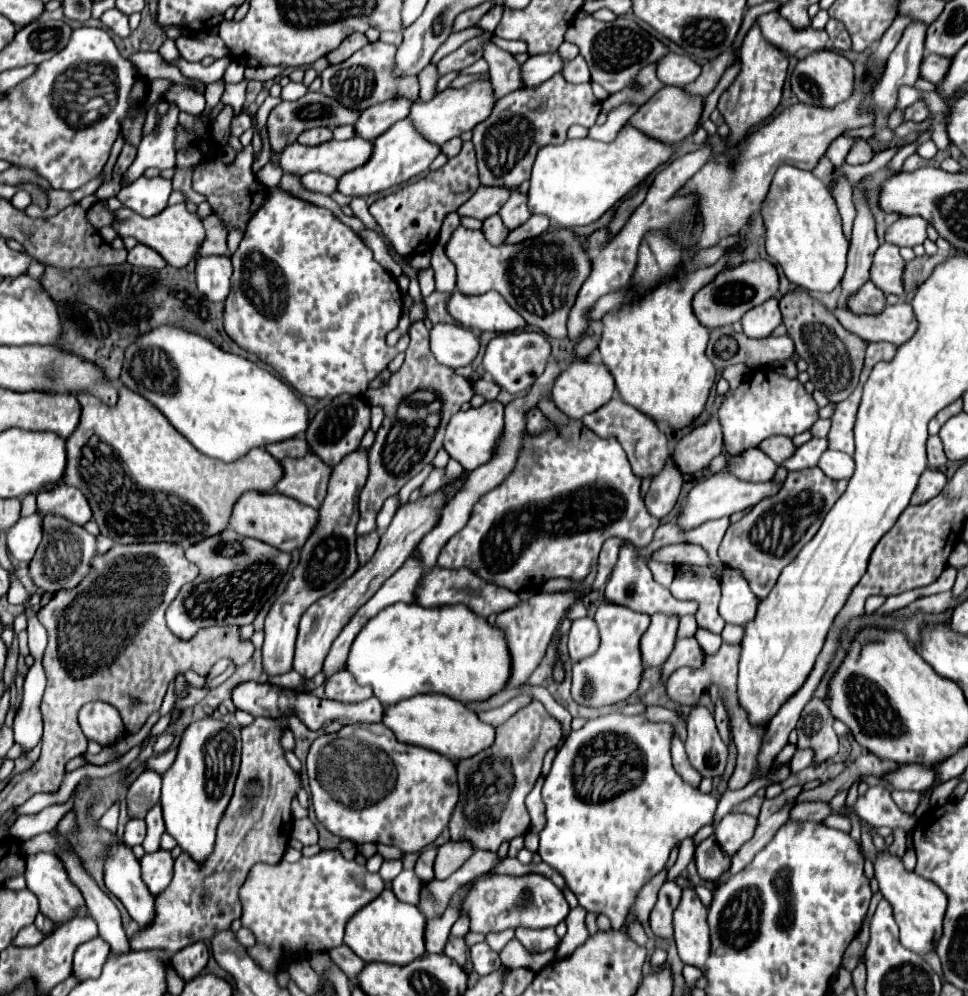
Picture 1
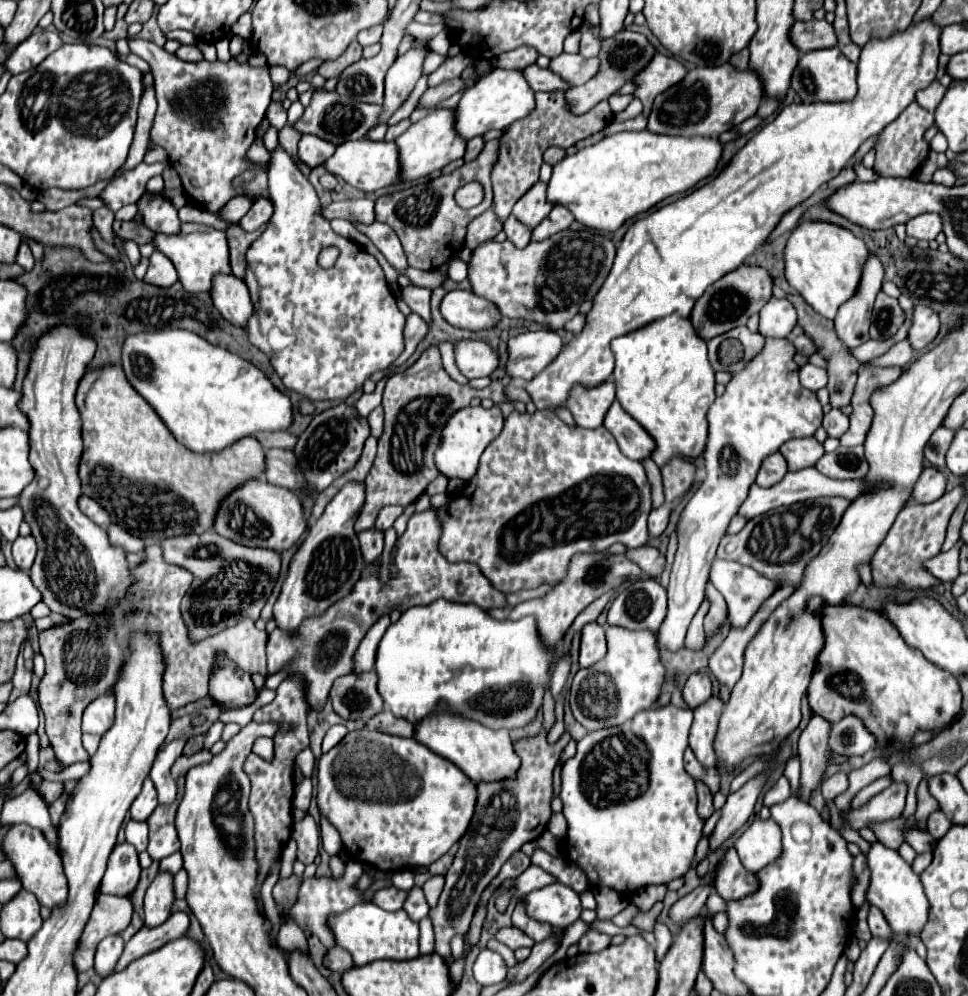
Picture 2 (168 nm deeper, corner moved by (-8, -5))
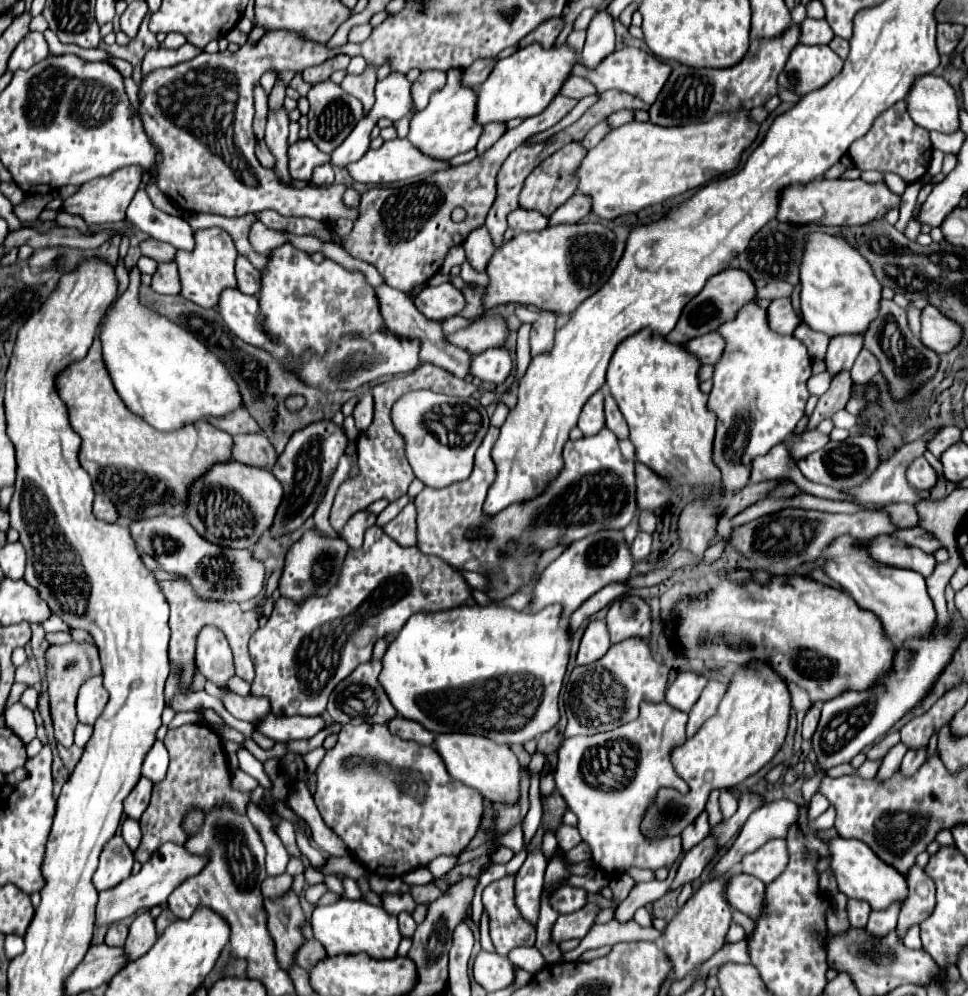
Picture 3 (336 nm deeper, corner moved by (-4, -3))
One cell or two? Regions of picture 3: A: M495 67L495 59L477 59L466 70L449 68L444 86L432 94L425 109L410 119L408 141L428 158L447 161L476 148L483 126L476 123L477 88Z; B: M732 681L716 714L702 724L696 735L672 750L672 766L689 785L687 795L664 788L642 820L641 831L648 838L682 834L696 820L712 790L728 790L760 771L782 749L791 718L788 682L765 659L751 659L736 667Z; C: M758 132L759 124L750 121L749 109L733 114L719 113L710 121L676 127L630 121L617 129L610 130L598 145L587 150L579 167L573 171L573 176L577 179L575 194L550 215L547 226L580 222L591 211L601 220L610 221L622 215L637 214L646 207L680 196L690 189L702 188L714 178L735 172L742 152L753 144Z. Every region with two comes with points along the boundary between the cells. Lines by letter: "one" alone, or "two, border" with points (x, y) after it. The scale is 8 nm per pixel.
A: two, border (462, 71), (460, 73), (460, 82), (475, 91)
B: one
C: two, border (576, 192), (585, 194), (589, 198), (591, 210)

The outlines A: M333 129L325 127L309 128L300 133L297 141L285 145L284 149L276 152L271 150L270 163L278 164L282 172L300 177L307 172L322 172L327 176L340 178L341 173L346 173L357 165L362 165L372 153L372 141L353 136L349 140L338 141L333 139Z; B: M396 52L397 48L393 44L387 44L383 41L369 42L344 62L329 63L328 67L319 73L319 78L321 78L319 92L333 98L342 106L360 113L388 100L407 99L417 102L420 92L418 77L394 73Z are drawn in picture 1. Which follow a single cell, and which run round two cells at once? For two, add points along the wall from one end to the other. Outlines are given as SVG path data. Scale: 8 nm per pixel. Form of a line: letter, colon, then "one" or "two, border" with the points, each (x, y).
A: two, border (333, 139), (315, 145), (306, 145), (296, 141)
B: one

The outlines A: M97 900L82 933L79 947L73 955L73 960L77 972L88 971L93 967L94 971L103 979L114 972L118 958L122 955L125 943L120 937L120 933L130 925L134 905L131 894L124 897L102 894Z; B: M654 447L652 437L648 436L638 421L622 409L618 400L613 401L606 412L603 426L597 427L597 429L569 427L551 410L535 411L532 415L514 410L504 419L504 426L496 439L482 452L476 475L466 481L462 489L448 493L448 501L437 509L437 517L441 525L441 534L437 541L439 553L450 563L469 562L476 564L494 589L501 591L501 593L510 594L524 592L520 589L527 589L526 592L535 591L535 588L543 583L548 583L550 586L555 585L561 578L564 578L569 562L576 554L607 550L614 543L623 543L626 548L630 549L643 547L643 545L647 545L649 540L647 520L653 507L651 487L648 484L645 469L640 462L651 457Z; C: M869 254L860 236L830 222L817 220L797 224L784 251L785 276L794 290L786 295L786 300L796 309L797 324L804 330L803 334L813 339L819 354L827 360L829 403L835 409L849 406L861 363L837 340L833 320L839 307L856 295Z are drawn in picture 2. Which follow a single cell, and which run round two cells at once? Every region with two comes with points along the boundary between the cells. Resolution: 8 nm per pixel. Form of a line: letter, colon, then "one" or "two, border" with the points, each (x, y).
A: two, border (119, 934), (106, 936), (97, 945), (93, 966)
B: two, border (602, 426), (614, 437), (617, 446), (627, 456), (639, 462)
C: two, border (794, 291), (813, 310), (825, 319), (832, 320)

